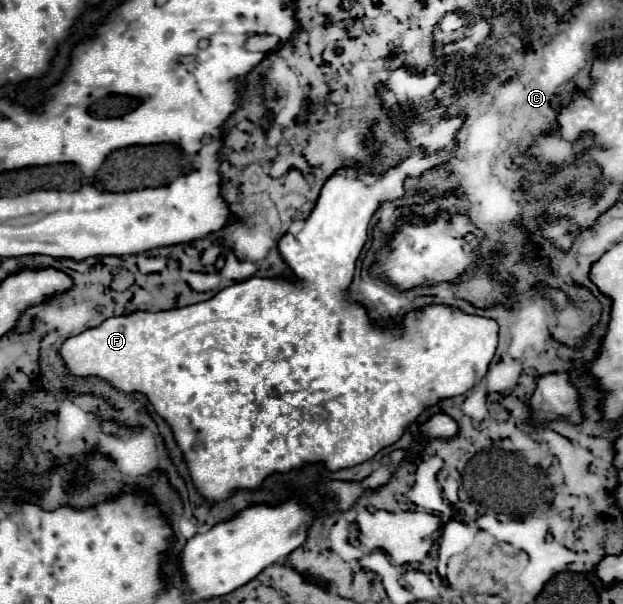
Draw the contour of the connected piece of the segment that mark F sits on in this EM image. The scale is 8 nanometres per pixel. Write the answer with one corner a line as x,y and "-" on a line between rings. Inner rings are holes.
398,68
390,74
390,78
384,84
384,92
382,92
384,106
390,108
392,114
398,114
398,112
404,112
404,110
396,110
396,106
404,100
410,100
418,106
420,114
426,118
424,124
414,122
408,128
408,142
412,144
412,154
406,156
400,166
390,168
384,176
372,176
372,174
368,174
366,168
356,168
356,166
342,168
342,170
334,172
334,176
324,184
312,214
304,220
302,230
298,234
288,232
278,242
278,250
280,250
282,258
292,268
292,272
298,276
296,284
290,284
284,278
256,278
254,276
254,278
248,278
246,282
238,282
234,286
228,286
228,288
220,290
208,302
192,304
192,306
186,306
186,308
174,308
174,310
166,310
166,312
134,312
130,316
114,316
114,318
108,318
106,322
102,322
98,328
92,328
92,330
86,330
86,332
78,334
78,336
72,336
62,344
62,358
64,358
66,366
70,368
70,372
74,376
100,376
100,378
108,380
110,384
114,384
118,390
144,392
148,396
148,400
154,404
156,412
172,426
174,438
176,438
178,446
182,448
182,452
188,458
188,468
190,468
192,480
194,480
194,484
198,486
200,494
206,500
220,502
220,500
226,500
238,488
258,488
262,484
262,480
266,476
270,476
272,472
288,472
290,468
300,468
306,462
324,462
326,468
334,472
334,470
350,468
350,466
356,466
364,460
370,460
378,450
382,450
384,446
394,444
402,436
406,426
410,422
414,422
426,406
432,406
442,398
460,396
460,394
472,390
474,384
486,374
488,364
490,364
490,360
494,356
494,350
496,350
496,344
498,344
498,324
494,320
480,318
480,316
470,316
470,314
464,314
456,308
430,306
428,312
424,314
422,326
412,326
410,322
404,322
404,328
400,332
394,324
388,324
388,326
372,324
372,318
370,318
370,314
366,312
364,306
350,304
346,300
346,290
352,282
354,264
360,256
362,246
368,240
368,222
370,222
372,214
376,212
376,208
384,200
394,200
394,198
400,198
404,194
404,178
406,176
420,176
426,168
430,168
434,164
440,164
440,162
446,162
452,156
452,148
456,146
454,134
456,134
458,126
462,126
462,118
454,118
454,120
440,118
442,108
436,106
434,100
432,100
432,92
440,84
440,80
442,78
436,76
436,72
432,68
426,70
424,74
414,74
414,72
408,72
404,68
-
422,146
426,148
426,156
420,150

